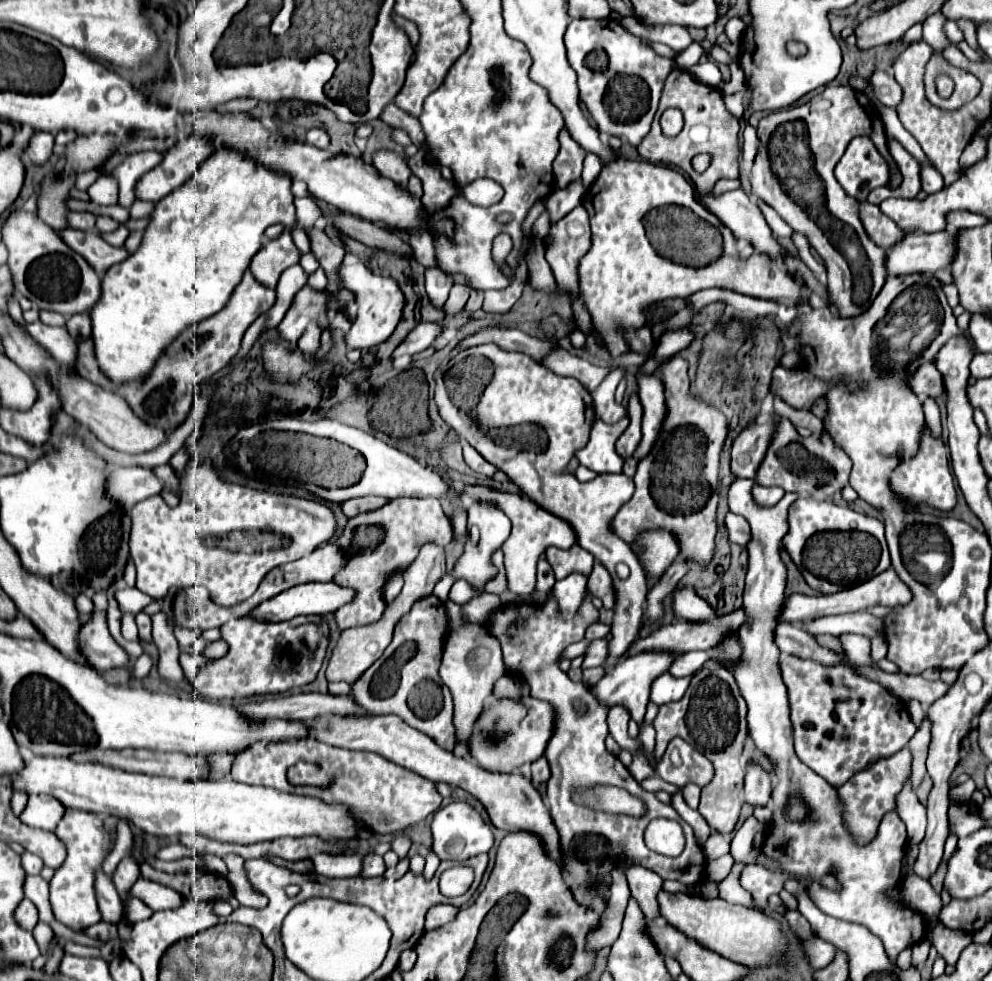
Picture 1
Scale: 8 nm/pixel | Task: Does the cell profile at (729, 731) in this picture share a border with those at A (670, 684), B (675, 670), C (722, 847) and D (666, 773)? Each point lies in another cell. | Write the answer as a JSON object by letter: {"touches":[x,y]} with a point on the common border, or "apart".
{"A":{"touches":[681,697]},"B":{"touches":[699,669]},"C":{"touches":[719,833]},"D":{"touches":[695,748]}}

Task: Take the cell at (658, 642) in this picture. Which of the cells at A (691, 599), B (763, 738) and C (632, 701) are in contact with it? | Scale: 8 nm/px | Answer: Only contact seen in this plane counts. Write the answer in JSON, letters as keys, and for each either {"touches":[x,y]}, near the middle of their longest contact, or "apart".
{"A":{"touches":[698,622]},"B":{"touches":[743,618]},"C":{"touches":[651,652]}}

